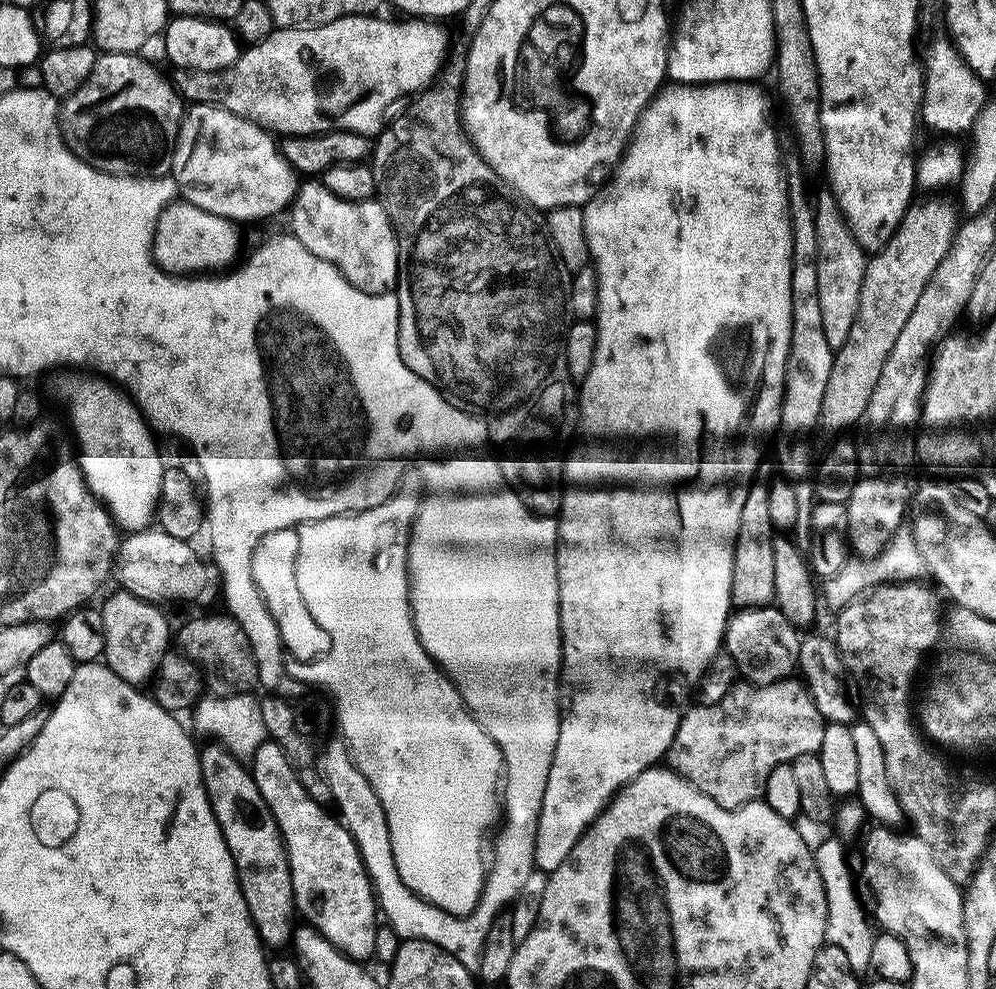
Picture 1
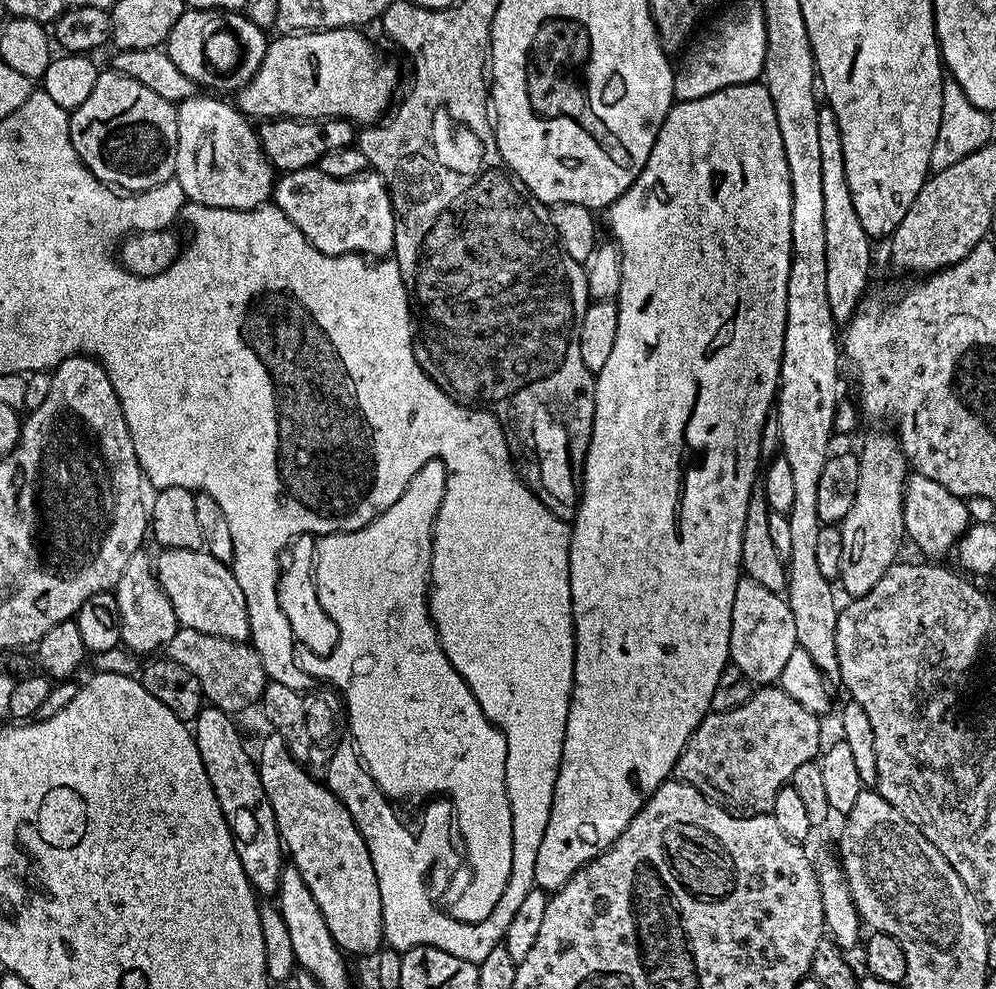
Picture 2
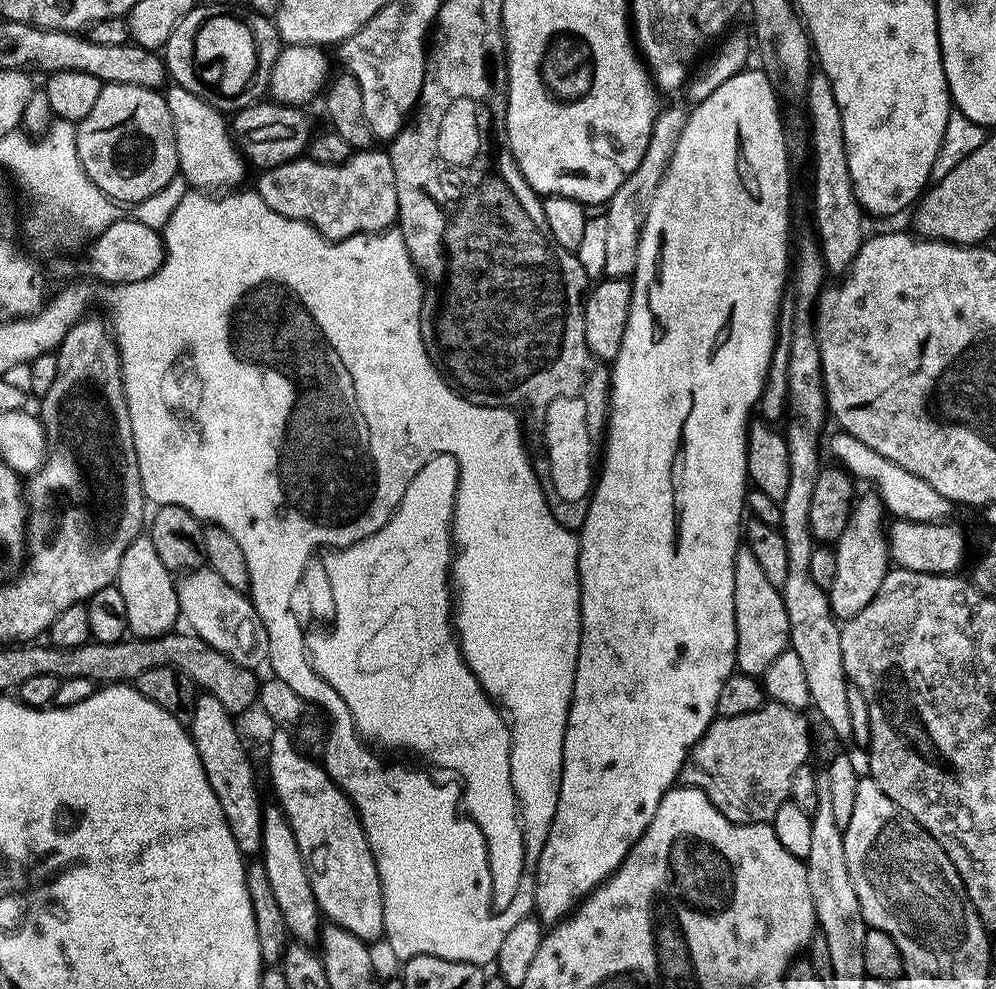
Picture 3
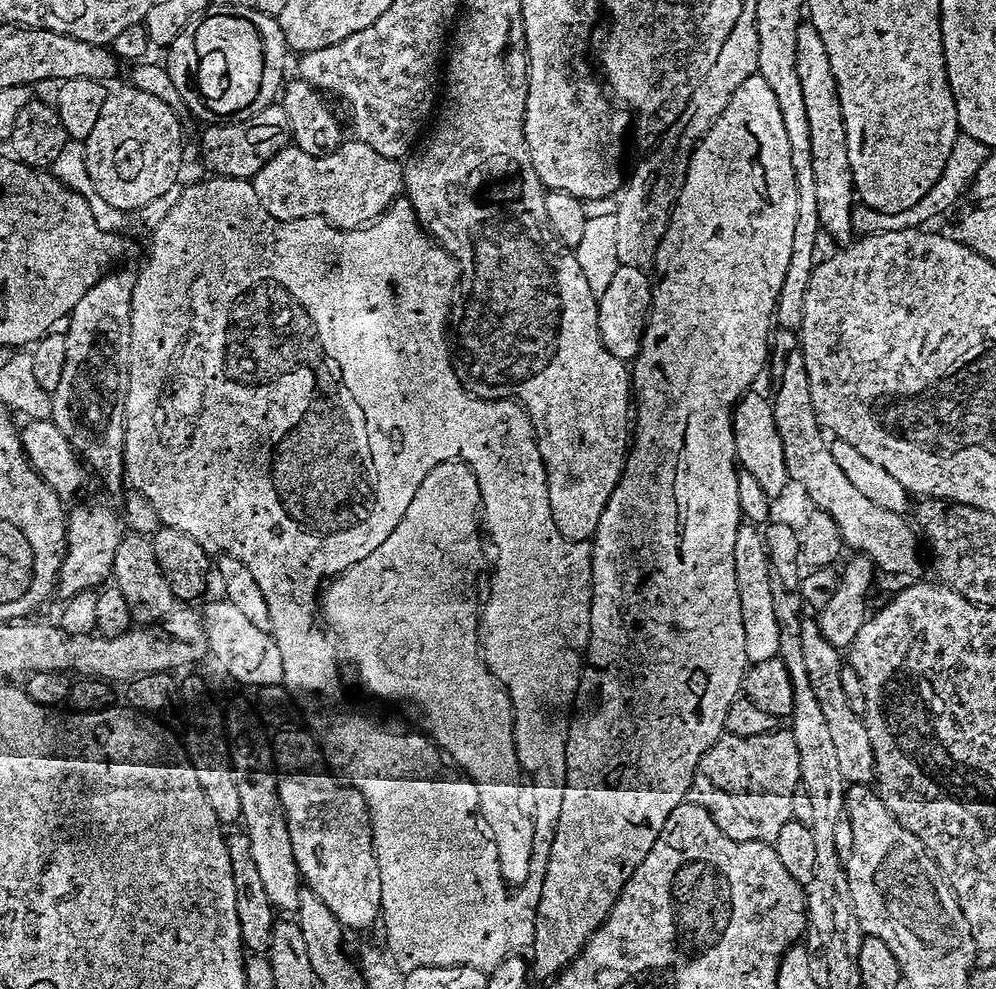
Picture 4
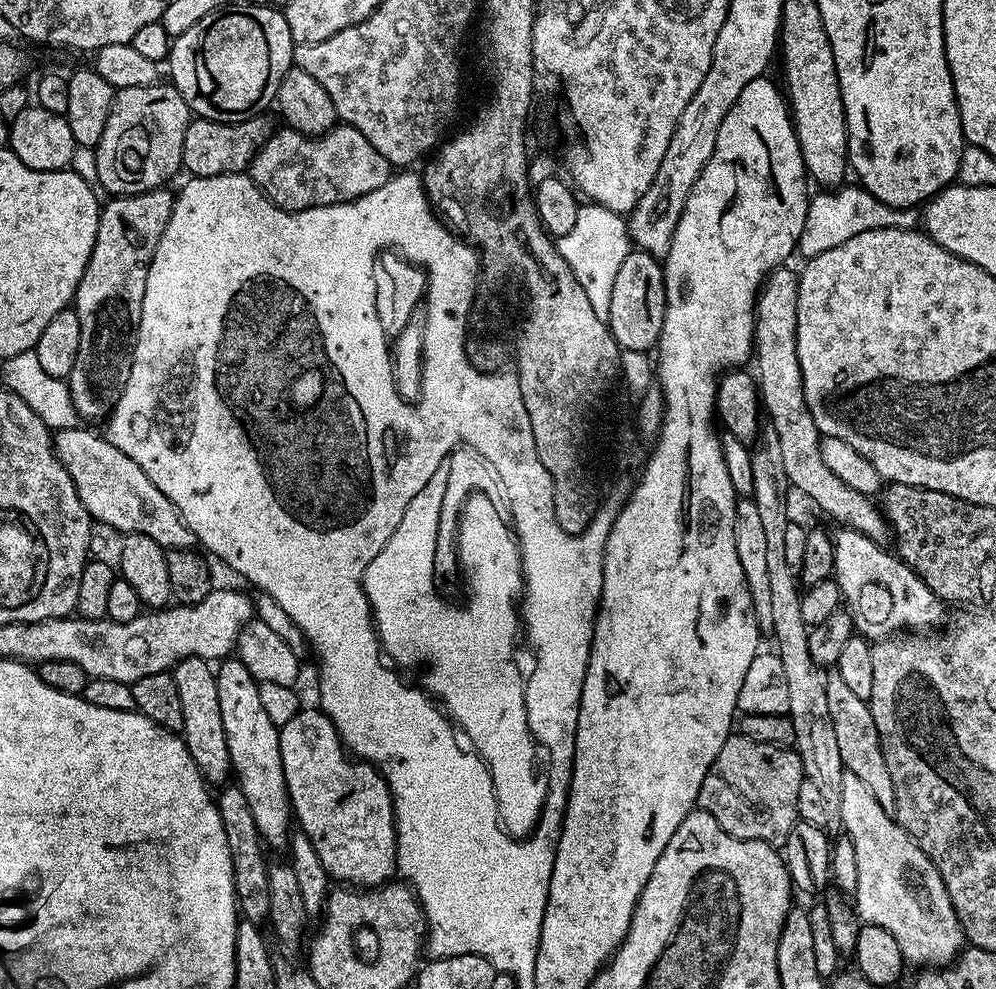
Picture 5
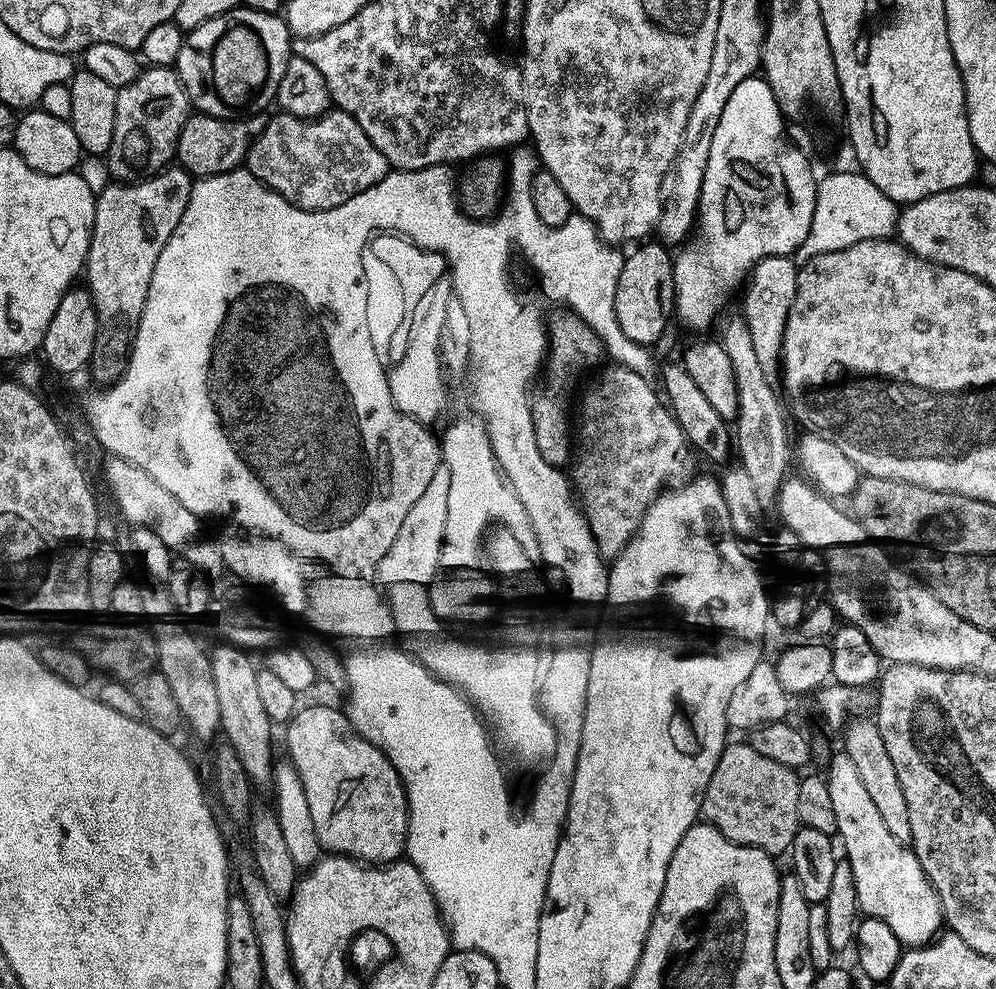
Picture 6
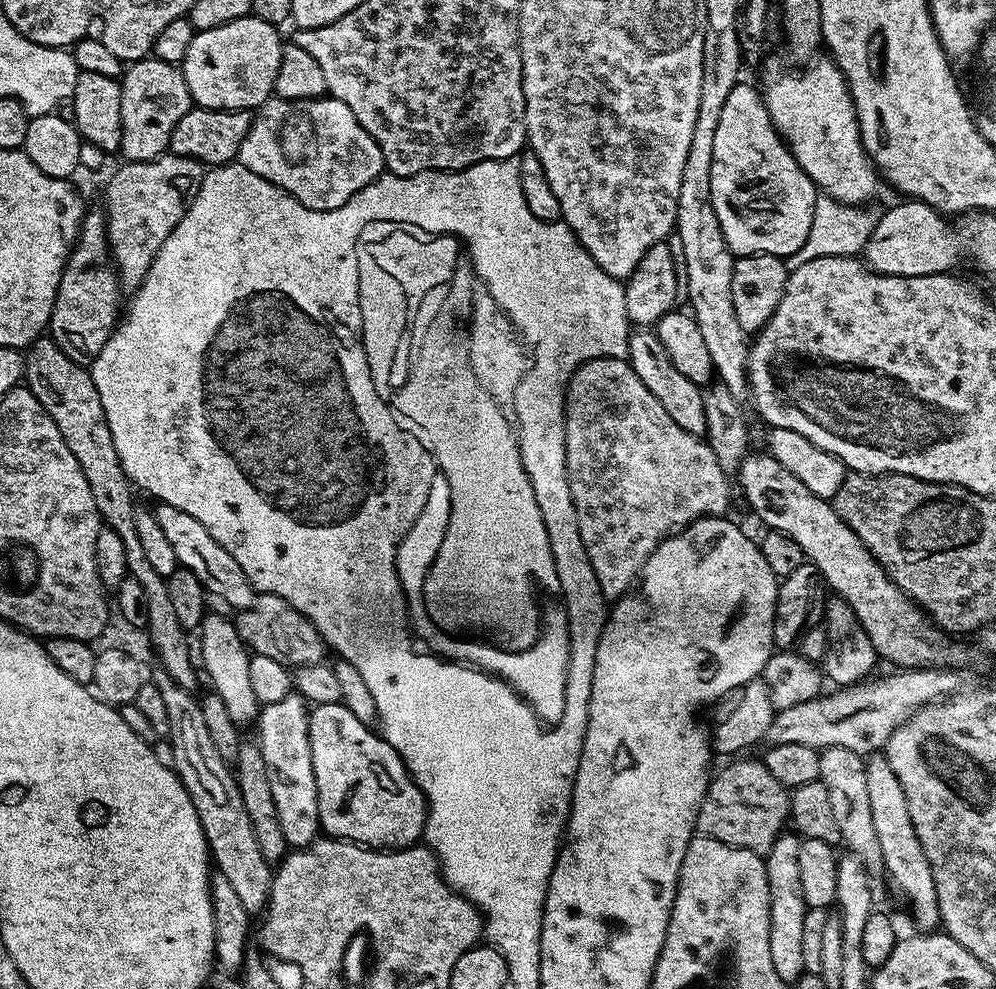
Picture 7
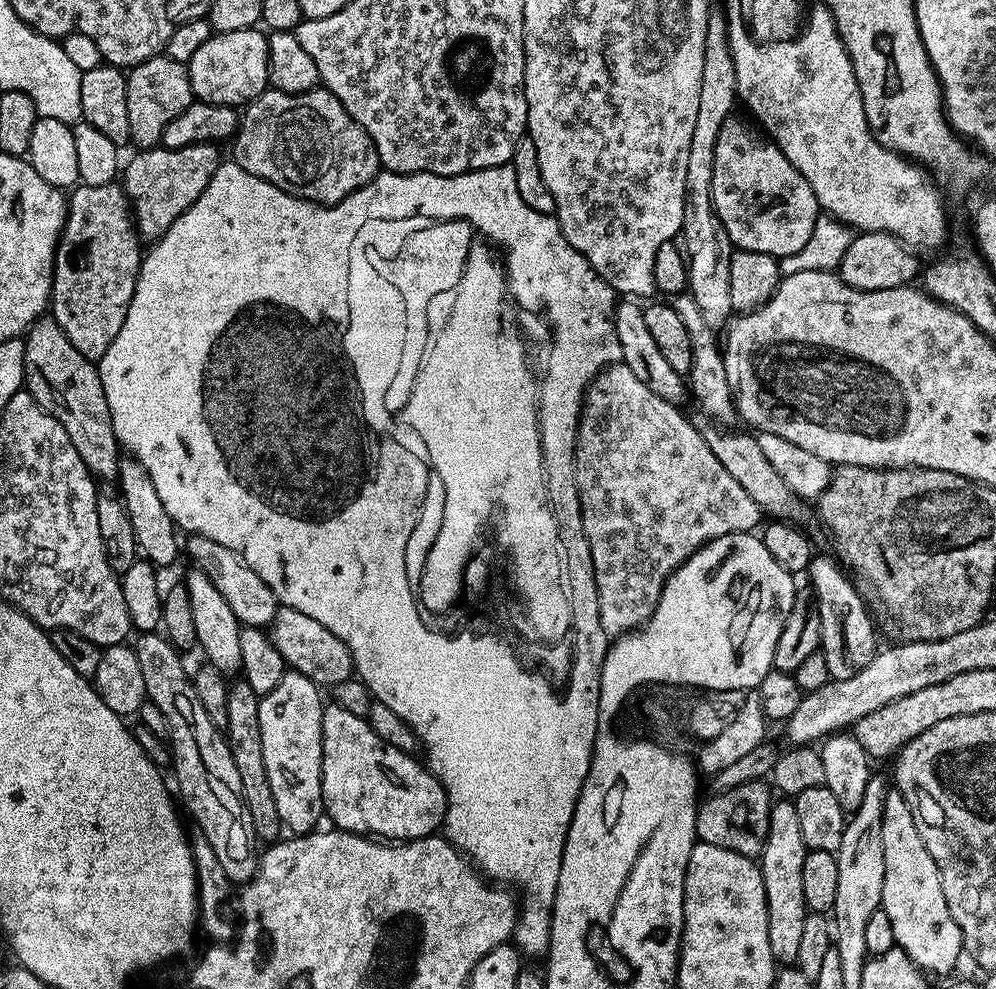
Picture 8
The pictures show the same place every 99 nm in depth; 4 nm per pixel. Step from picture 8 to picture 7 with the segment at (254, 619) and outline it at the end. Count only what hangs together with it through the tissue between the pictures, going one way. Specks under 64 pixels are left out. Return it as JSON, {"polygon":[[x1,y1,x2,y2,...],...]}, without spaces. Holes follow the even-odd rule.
{"polygon":[[157,503,154,508,158,524,166,533,166,538,170,541,170,546,174,546,174,554,179,567,189,568,198,577,209,593,212,592,220,600,225,600,230,607,235,610,251,608,256,602,257,591,242,574,242,566,234,562,234,557,227,550,222,550,214,538,210,538,210,530,198,522,198,518,190,518,186,510,178,510,169,504]]}

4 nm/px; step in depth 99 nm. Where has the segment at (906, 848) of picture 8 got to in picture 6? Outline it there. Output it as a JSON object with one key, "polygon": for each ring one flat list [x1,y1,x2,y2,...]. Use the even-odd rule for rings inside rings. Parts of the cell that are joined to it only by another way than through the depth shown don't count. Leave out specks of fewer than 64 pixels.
{"polygon":[[849,719,842,735,844,735,842,751,858,769,858,778,862,778,862,786,866,786,866,794,870,794,874,806,878,806,878,814,882,814,882,822,886,822,886,827,890,829,890,834,894,834,894,838,905,842,911,841,910,814,906,814,906,794,902,794,902,782,898,782,898,770,894,770,894,762,890,762,890,753,886,750,886,742,882,742,882,734,875,719]]}

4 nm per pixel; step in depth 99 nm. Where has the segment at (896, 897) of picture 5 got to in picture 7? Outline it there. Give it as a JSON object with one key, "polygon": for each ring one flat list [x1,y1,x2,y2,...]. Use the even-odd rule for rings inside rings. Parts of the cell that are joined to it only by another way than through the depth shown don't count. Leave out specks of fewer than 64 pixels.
{"polygon":[[842,746,825,748,820,752,820,781,830,790,830,806,834,809,834,819,838,822,843,843,848,843,847,851,857,856,869,870,879,869,884,863,878,834,874,832,874,822,870,814,870,798,866,791,865,757,854,754]]}

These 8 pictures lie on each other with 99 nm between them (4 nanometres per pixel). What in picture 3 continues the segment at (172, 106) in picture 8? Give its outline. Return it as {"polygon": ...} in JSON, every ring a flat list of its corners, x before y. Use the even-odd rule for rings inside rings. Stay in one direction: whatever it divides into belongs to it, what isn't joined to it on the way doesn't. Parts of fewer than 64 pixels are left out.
{"polygon":[[104,84,94,110,76,124,76,149,84,172,112,201,135,206,178,174,176,135,168,101,157,89]]}

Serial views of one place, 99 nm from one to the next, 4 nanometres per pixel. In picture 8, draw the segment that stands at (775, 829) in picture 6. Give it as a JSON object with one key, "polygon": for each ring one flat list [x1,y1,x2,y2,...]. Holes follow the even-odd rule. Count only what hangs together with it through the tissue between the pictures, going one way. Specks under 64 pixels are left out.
{"polygon":[[757,782,709,795,709,800,705,804,703,801,696,810,696,835,699,843,722,846,743,856,759,857,760,851,764,849,774,803,773,793,770,788,768,793,767,787,767,783]]}

